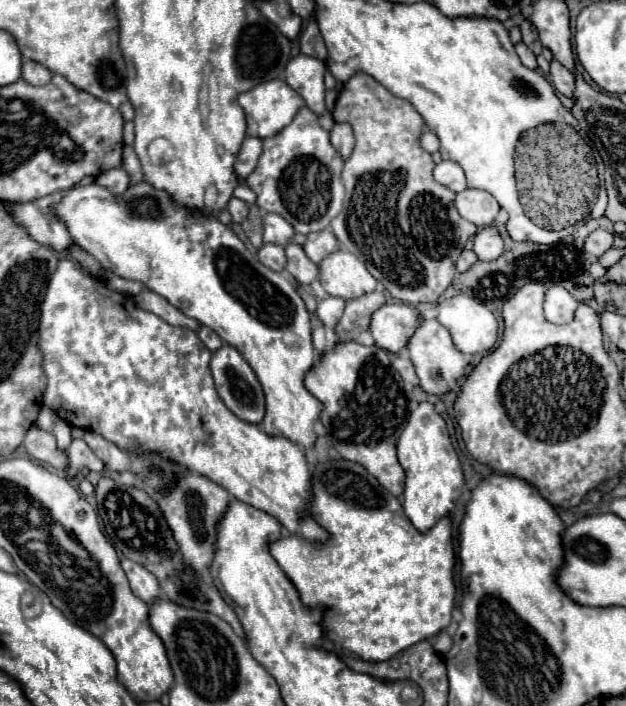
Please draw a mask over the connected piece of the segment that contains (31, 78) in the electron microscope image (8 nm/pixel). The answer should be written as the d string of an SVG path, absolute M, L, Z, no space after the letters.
M23 62L21 78L27 80L29 84L39 86L39 84L47 84L51 80L51 72L39 62Z

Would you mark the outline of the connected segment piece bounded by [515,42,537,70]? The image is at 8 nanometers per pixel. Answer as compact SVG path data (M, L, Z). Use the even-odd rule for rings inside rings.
M523 42L515 44L515 50L517 50L517 56L519 56L519 60L523 62L523 66L527 66L527 68L531 68L531 70L537 70L535 54L533 54L533 52L523 44Z

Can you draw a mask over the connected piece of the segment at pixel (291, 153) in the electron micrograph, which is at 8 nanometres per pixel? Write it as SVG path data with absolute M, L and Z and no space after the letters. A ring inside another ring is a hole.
M301 106L301 108L299 108L299 112L297 112L297 116L293 118L293 122L291 122L291 124L289 124L287 128L283 128L283 130L281 130L281 132L277 132L275 136L269 136L269 138L265 138L265 140L263 140L263 154L259 156L259 162L257 162L257 168L255 168L255 170L253 170L253 172L251 172L251 174L249 174L247 178L245 178L245 182L247 182L247 186L249 186L249 188L251 188L251 190L253 190L255 194L257 194L257 206L259 206L259 208L261 208L263 212L275 212L275 214L279 214L279 216L283 216L283 218L285 218L285 220L287 220L287 222L289 222L289 224L291 224L291 226L295 228L295 232L301 232L301 234L309 234L309 232L313 232L313 230L325 230L325 228L329 226L329 222L331 222L329 218L333 218L333 214L341 210L341 202L343 202L343 192L345 192L345 190L343 190L343 182L341 182L341 170L343 170L343 158L341 158L341 154L339 154L339 152L337 152L337 150L335 150L335 148L331 146L331 142L329 142L329 132L327 132L325 128L321 128L321 124L319 124L319 120L317 120L317 114L315 114L315 112L311 112L311 110L307 108L307 106ZM297 156L313 156L315 160L319 160L321 164L325 164L325 166L329 168L329 172L331 172L331 184L329 184L329 188L331 188L331 202L329 202L329 208L327 208L327 212L325 212L325 214L321 216L321 220L315 220L315 218L311 220L311 214L303 214L305 218L303 218L303 216L299 216L299 214L291 214L291 212L289 212L289 208L287 208L287 206L283 204L283 198L281 198L281 192L279 192L279 180L281 180L281 174L283 174L283 170L285 170L285 168L287 168L287 166L289 166L289 164L291 164L291 162L293 162L293 160L295 160Z

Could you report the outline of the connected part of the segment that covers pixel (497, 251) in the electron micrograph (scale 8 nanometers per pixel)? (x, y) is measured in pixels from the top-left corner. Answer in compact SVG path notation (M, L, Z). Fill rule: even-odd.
M495 226L481 228L473 240L473 252L479 260L497 260L503 254L503 238Z

